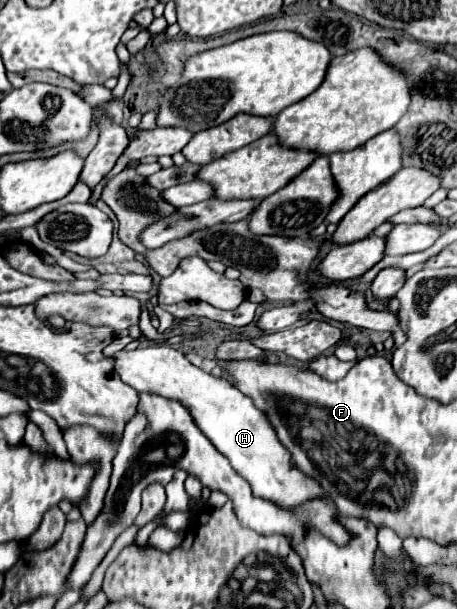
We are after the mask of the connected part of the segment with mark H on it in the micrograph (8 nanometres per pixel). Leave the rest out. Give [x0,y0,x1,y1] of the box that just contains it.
[111,345,323,507]

